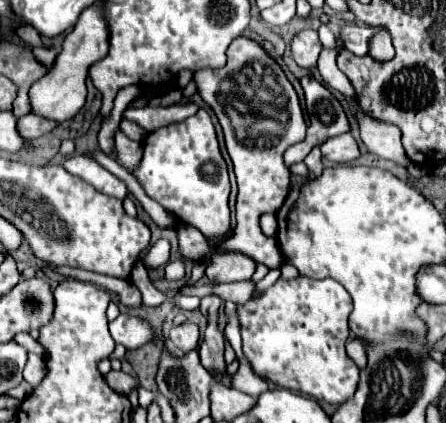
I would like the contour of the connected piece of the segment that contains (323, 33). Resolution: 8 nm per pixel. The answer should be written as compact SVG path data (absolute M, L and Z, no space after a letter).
M326 24L320 26L318 34L323 47L334 48L337 46L336 38Z

